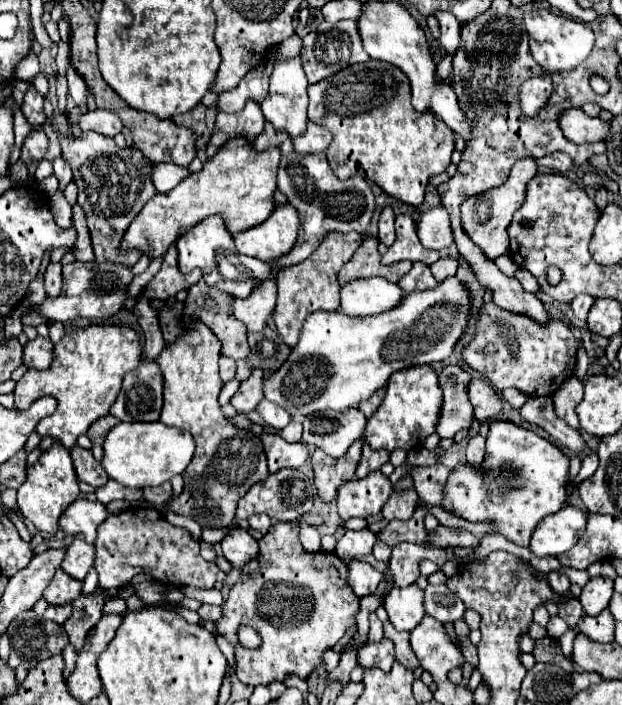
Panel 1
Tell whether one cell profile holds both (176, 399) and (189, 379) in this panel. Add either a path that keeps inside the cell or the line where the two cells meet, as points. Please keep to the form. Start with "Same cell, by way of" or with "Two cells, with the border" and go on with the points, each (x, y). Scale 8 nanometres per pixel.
Same cell, by way of (187, 390)

